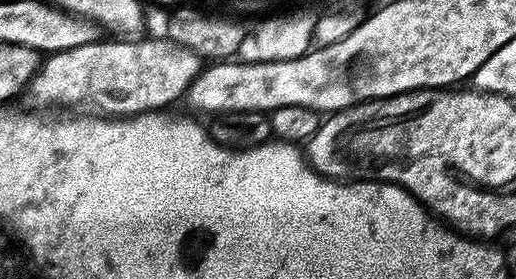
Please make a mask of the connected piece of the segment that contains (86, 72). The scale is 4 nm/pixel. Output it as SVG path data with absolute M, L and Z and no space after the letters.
M161 36L161 38L148 38L143 40L108 40L112 42L105 42L105 40L99 40L96 42L86 43L80 47L70 48L68 51L58 51L56 53L49 53L47 57L43 59L40 70L32 79L28 85L26 91L26 99L33 106L33 111L44 112L40 110L72 110L68 112L79 112L84 116L99 116L101 118L131 118L137 114L150 114L153 112L163 111L164 106L168 106L171 102L176 102L185 97L190 88L190 84L198 75L200 75L202 69L202 59L194 53L193 50L187 50L185 46L180 46L176 42L169 40L167 37Z

